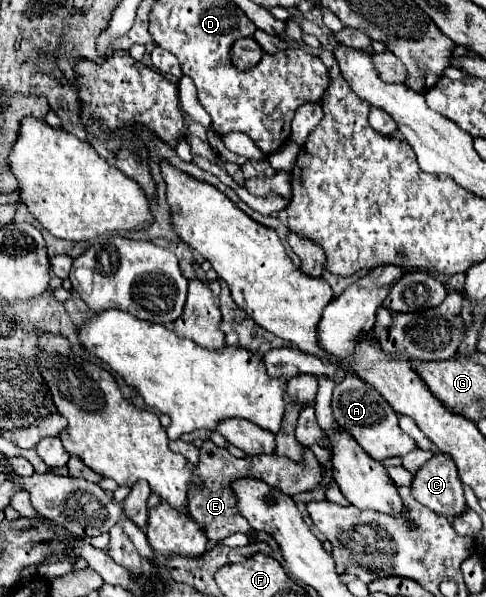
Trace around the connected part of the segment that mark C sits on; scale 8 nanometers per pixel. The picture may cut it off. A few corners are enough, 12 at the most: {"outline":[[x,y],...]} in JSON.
{"outline":[[442,453],[414,475],[418,503],[448,519],[468,509],[456,465]]}

